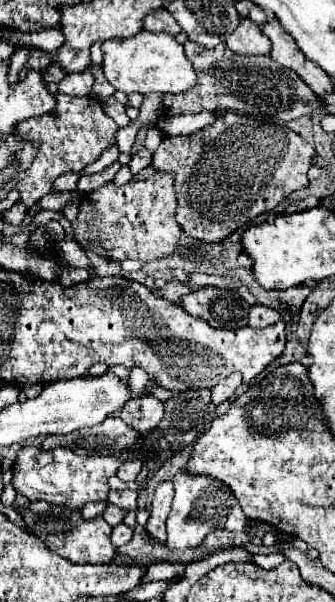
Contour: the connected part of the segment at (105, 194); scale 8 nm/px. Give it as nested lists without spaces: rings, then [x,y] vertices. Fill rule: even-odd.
[[[156,170],[152,176],[144,180],[130,180],[124,186],[114,186],[112,182],[96,188],[88,196],[82,198],[80,202],[80,212],[76,220],[72,222],[74,228],[74,238],[84,250],[92,250],[94,254],[108,258],[108,260],[142,260],[142,262],[154,262],[170,256],[174,248],[178,245],[180,234],[180,224],[176,222],[176,206],[178,206],[178,196],[174,190],[174,176],[172,172],[160,172]]]

